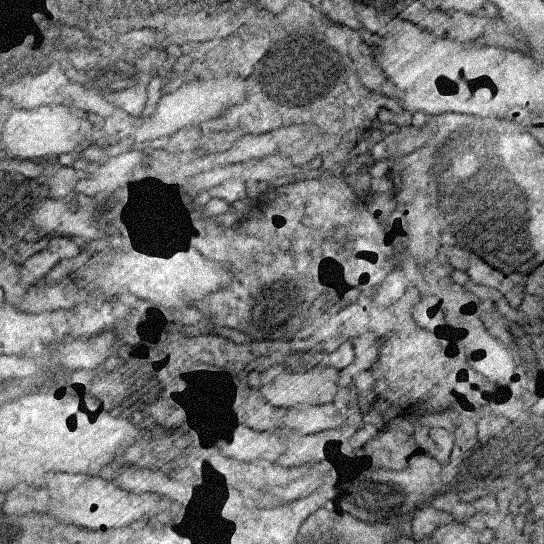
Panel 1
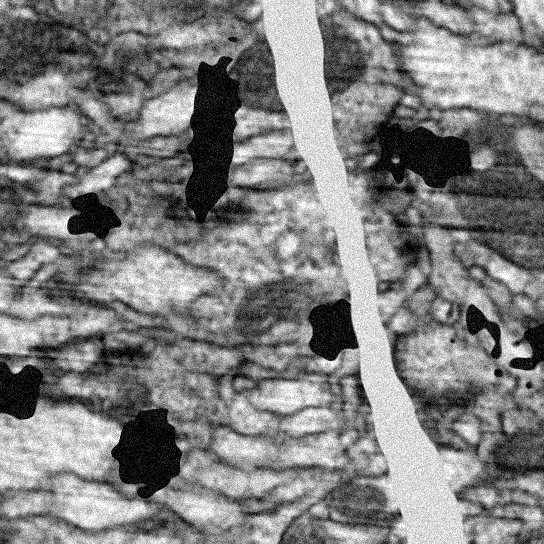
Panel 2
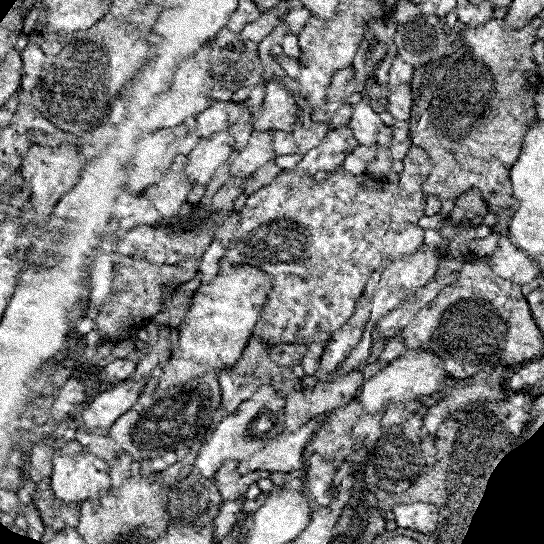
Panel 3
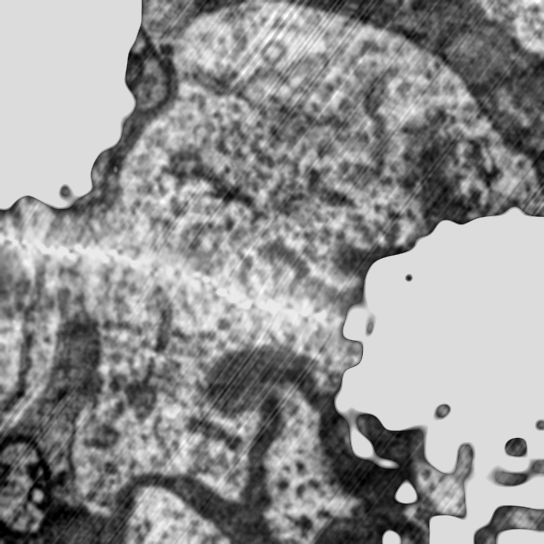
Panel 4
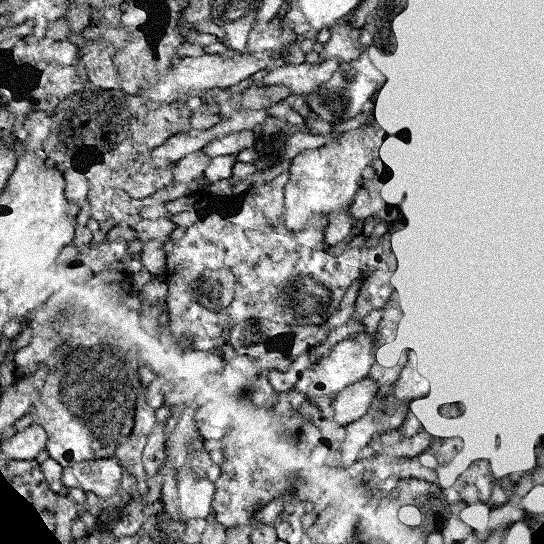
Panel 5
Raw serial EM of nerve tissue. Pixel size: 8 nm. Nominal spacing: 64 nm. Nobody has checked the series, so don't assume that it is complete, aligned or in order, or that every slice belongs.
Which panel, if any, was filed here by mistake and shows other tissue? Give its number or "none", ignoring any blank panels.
4

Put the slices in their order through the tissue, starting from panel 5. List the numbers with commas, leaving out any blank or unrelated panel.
5, 1, 2, 3

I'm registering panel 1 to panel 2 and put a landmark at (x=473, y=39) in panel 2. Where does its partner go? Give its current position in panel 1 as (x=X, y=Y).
(x=458, y=43)

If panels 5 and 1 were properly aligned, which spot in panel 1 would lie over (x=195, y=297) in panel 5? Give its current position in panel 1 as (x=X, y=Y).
(x=353, y=236)

